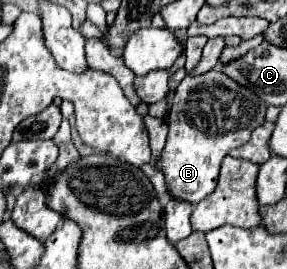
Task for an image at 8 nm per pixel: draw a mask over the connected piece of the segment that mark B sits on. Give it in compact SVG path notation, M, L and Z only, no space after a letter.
M209 71L209 73L197 75L197 77L187 75L175 89L169 111L167 143L155 161L155 167L165 175L165 185L167 185L167 191L171 193L171 197L177 201L181 199L181 201L189 201L195 205L201 199L205 199L207 195L211 195L211 191L217 187L217 175L219 175L223 157L227 155L229 149L239 147L241 143L249 141L251 131L265 121L265 111L267 111L267 105L263 103L263 99L259 99L257 95L245 97L245 95L237 93L235 81L221 71Z

